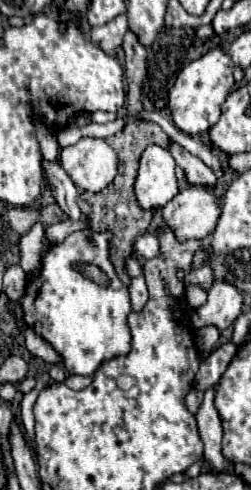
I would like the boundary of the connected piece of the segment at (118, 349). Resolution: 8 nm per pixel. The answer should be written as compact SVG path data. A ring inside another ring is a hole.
M72 233L64 243L48 249L38 277L28 283L22 299L26 325L44 337L64 357L64 367L72 375L92 375L104 361L128 355L130 351L132 337L126 323L126 317L132 311L130 297L108 259L108 249L108 233ZM78 263L96 265L102 273L106 273L108 285L100 287L90 281L80 273Z

